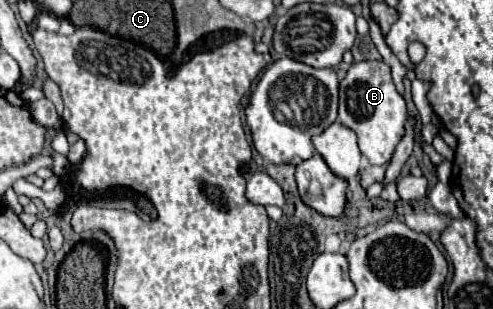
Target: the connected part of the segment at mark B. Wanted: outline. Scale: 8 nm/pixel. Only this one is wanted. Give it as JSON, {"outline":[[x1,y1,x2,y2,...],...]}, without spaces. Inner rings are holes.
{"outline":[[361,61,349,67,347,77,339,85,339,123,357,133,359,149,371,165,389,163,397,143,405,135,407,123,407,105,395,89,389,65,383,61]]}

